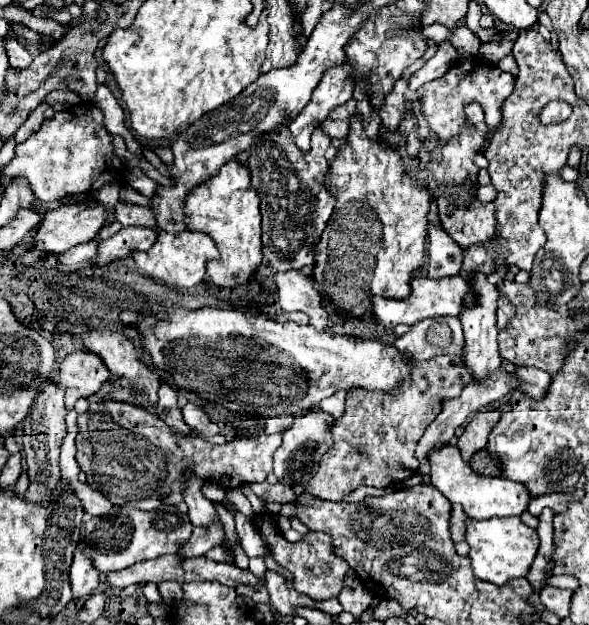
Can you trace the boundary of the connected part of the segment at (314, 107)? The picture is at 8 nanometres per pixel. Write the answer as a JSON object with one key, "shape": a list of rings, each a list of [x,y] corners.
{"shape":[[[343,65],[331,67],[331,71],[323,75],[319,87],[313,91],[311,103],[307,103],[289,127],[293,141],[301,151],[311,149],[311,135],[329,117],[329,113],[353,97],[353,85],[355,83],[347,79],[347,67]]]}

